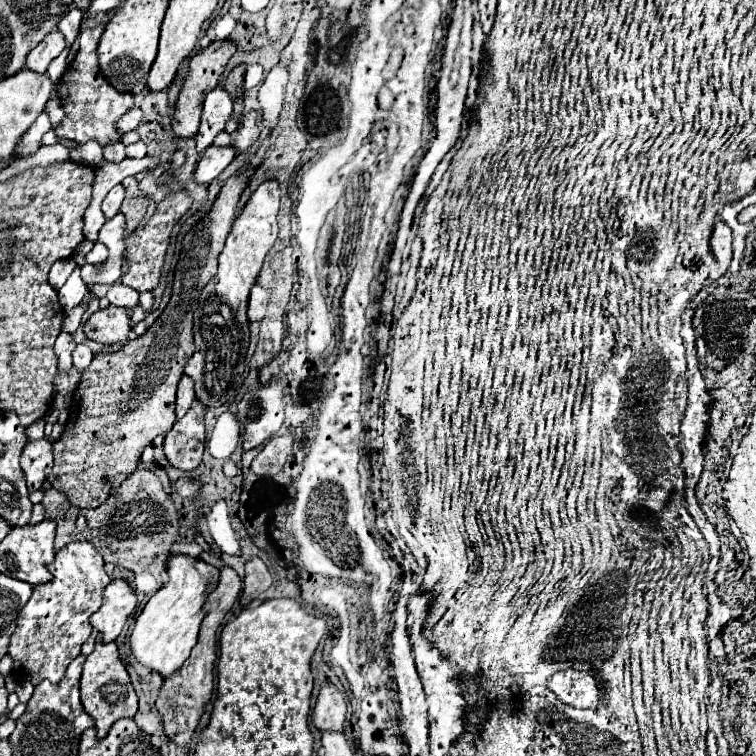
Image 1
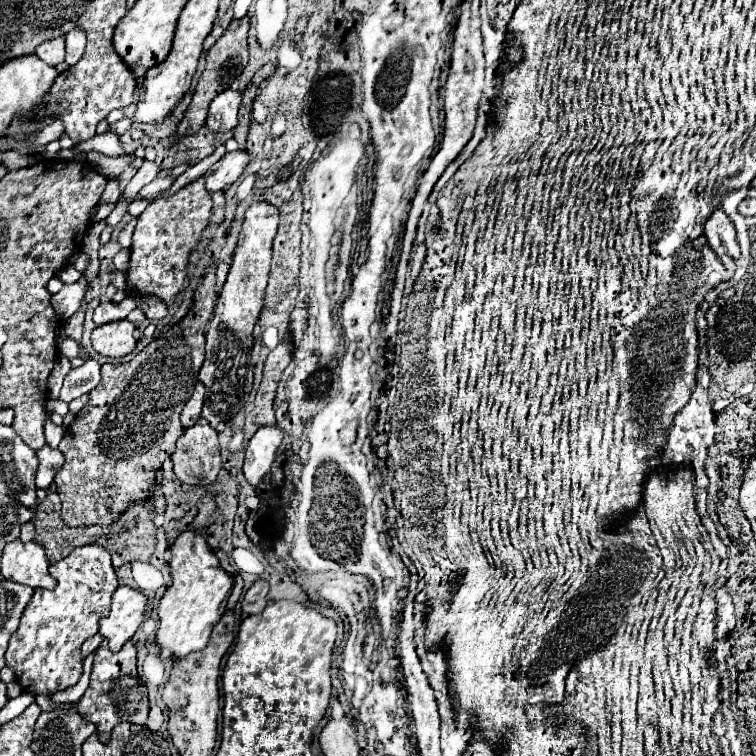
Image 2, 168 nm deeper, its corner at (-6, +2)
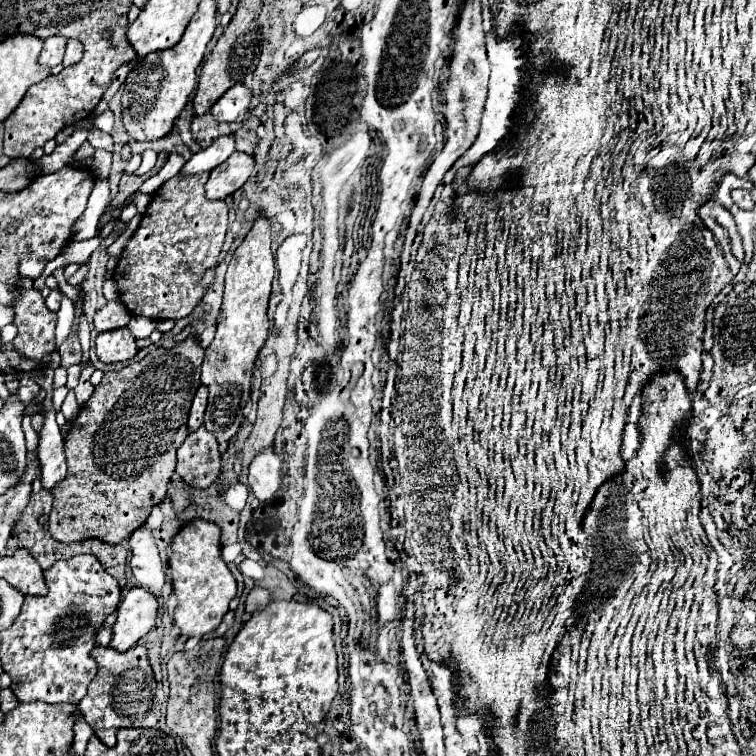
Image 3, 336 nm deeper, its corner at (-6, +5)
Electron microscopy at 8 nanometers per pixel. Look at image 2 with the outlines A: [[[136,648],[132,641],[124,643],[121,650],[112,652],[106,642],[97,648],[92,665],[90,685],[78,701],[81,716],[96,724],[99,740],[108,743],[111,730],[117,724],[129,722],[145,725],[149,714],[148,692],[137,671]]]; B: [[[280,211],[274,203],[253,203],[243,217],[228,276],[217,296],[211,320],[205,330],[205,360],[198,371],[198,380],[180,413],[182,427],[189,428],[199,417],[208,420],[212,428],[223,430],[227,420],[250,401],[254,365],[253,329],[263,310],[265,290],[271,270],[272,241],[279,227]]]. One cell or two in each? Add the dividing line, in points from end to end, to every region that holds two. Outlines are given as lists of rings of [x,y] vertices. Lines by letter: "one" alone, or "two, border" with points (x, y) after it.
A: one
B: two, border (199, 380), (204, 387), (204, 399), (200, 410), (201, 416)

